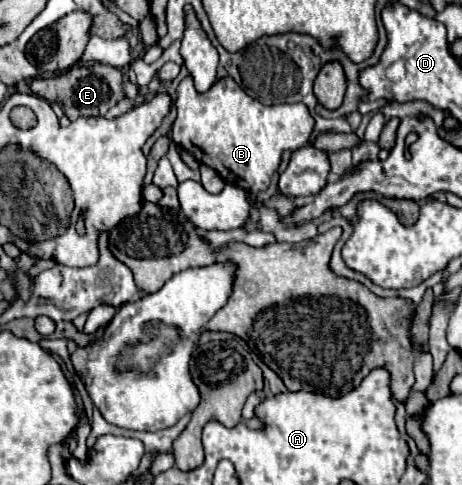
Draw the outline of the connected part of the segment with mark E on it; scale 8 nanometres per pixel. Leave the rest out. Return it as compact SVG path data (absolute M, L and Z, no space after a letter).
M93 64L93 66L71 66L65 74L57 78L35 78L31 82L31 92L39 98L45 98L49 104L59 102L61 110L69 120L77 120L79 116L105 116L111 106L115 106L123 96L123 74L109 64Z

